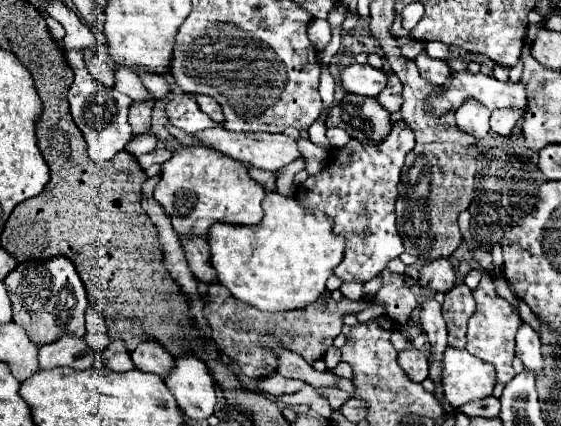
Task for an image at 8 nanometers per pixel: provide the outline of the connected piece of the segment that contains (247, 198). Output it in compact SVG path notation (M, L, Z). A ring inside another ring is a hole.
M178 147L172 157L162 165L160 181L154 189L154 199L164 207L164 211L170 215L172 225L178 235L208 235L208 229L216 221L224 223L244 223L244 225L256 225L262 219L262 199L264 189L260 183L256 183L246 163L240 163L228 155L222 155L220 151L208 149L208 147Z

